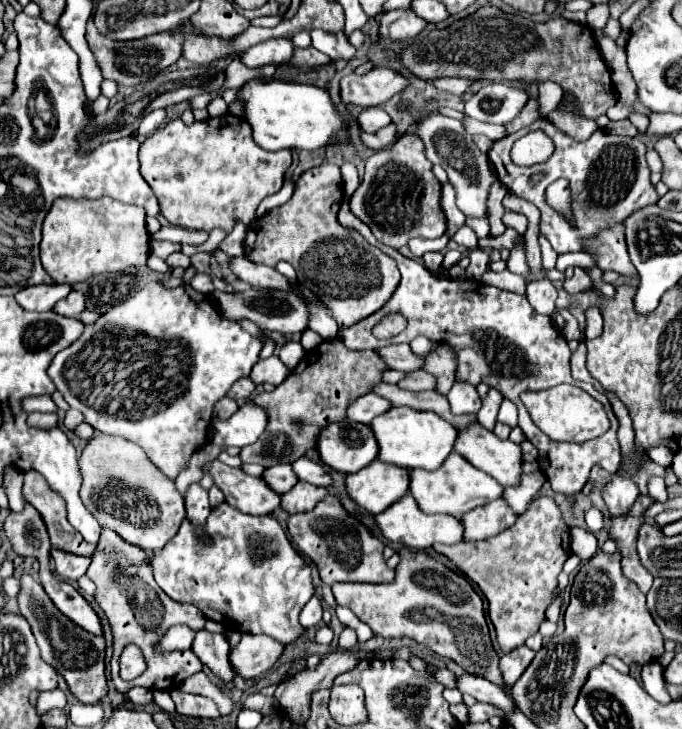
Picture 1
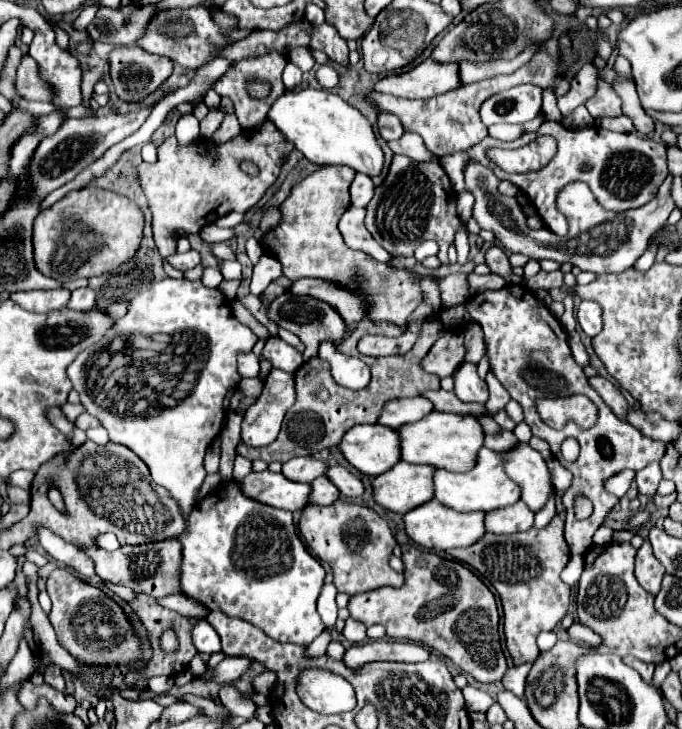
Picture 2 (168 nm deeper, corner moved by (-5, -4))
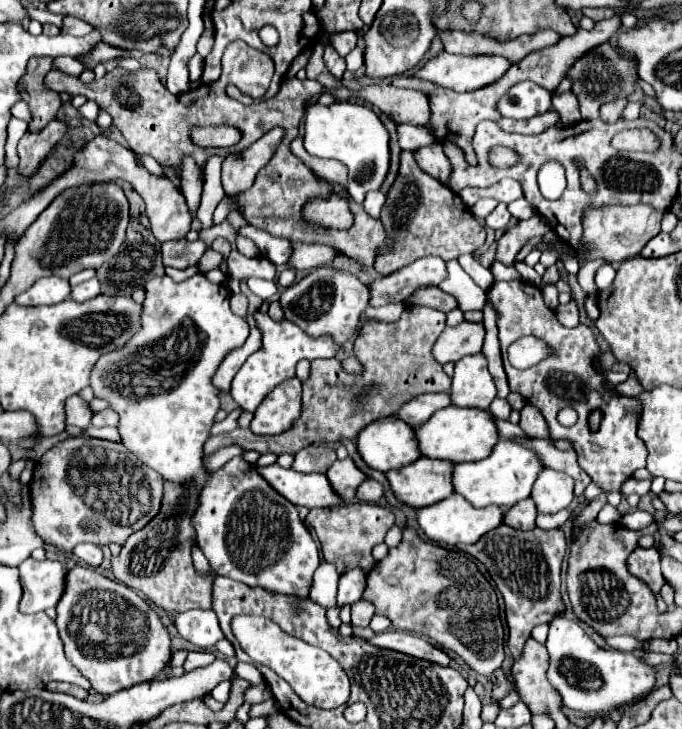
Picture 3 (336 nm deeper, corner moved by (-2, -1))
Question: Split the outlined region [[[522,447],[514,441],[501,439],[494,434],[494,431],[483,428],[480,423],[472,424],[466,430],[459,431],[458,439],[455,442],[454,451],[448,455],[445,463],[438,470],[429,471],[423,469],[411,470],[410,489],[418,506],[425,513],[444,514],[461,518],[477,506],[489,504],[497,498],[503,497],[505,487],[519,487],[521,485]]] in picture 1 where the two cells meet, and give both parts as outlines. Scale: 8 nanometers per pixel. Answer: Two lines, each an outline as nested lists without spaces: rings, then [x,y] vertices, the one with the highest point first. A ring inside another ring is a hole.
[[[480,423],[472,424],[466,430],[459,431],[454,451],[469,460],[470,464],[474,465],[475,468],[490,474],[502,486],[519,487],[521,485],[522,464],[524,464],[522,447],[508,438],[498,438],[494,431],[483,428]]]
[[[453,451],[446,458],[438,470],[429,471],[423,469],[411,470],[410,489],[418,506],[425,513],[444,514],[461,518],[477,506],[489,504],[497,498],[503,497],[505,486],[487,472],[482,472],[470,464],[469,460]]]

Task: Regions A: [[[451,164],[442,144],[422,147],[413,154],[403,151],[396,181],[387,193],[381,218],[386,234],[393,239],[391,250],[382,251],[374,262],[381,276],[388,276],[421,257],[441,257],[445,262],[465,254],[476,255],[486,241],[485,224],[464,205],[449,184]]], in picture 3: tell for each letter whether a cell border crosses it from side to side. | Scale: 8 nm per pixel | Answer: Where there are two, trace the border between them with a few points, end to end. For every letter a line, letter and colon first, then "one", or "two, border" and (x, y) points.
A: two, border (413, 154), (415, 161), (426, 172), (450, 188)

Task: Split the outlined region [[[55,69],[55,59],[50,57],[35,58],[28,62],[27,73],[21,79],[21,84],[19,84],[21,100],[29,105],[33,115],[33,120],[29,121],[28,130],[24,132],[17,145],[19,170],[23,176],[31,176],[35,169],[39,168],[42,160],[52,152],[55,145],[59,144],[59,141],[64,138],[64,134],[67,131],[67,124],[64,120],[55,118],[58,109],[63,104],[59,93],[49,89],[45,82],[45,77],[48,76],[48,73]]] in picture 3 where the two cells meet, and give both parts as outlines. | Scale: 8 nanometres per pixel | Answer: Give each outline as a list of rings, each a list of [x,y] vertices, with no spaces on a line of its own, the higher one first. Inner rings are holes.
[[[38,57],[28,62],[27,73],[21,79],[21,100],[29,105],[33,115],[33,120],[29,121],[28,125],[30,131],[43,129],[44,125],[57,116],[56,113],[63,104],[59,93],[49,89],[45,82],[48,73],[55,69],[55,59]]]
[[[54,118],[38,131],[27,130],[18,142],[19,170],[23,176],[31,176],[39,168],[42,160],[48,156],[64,138],[67,124]]]

